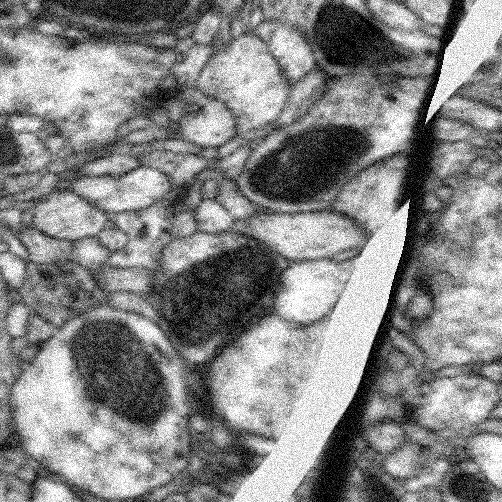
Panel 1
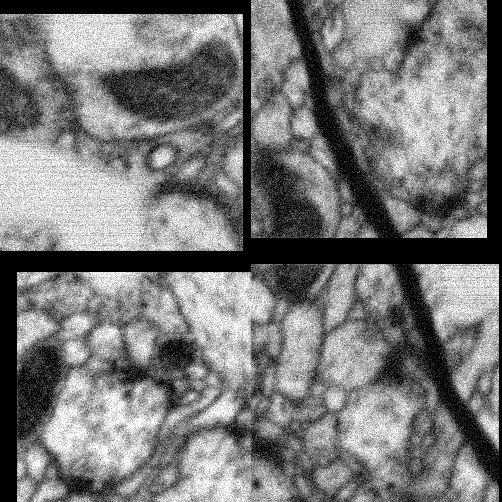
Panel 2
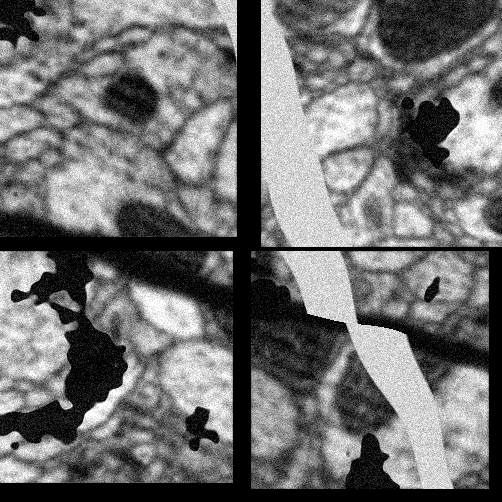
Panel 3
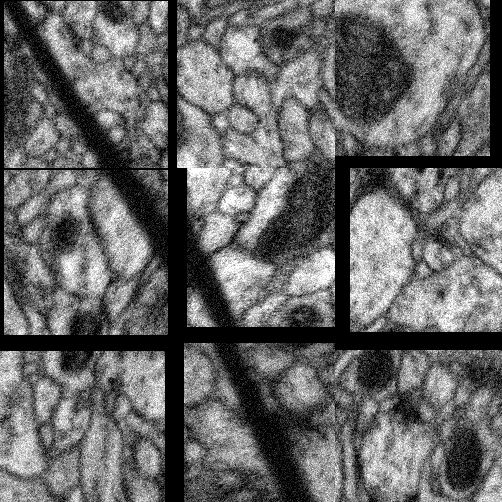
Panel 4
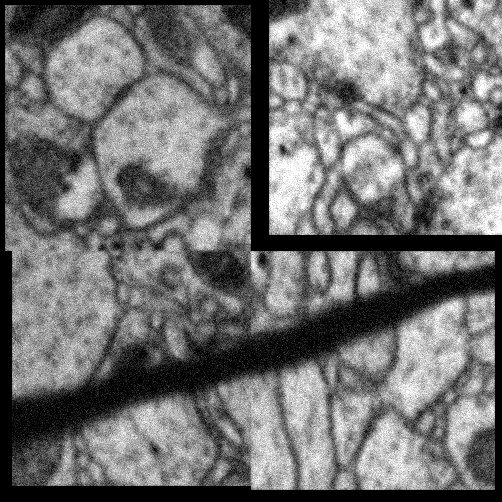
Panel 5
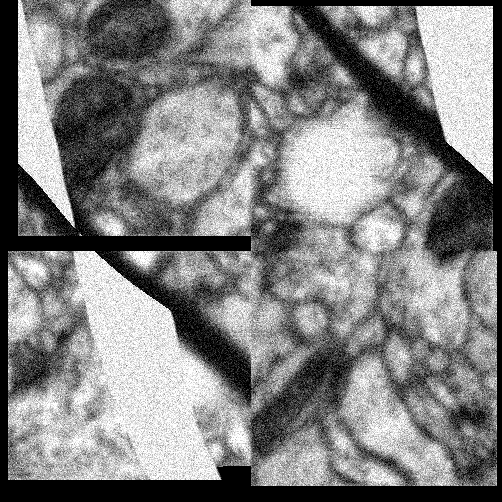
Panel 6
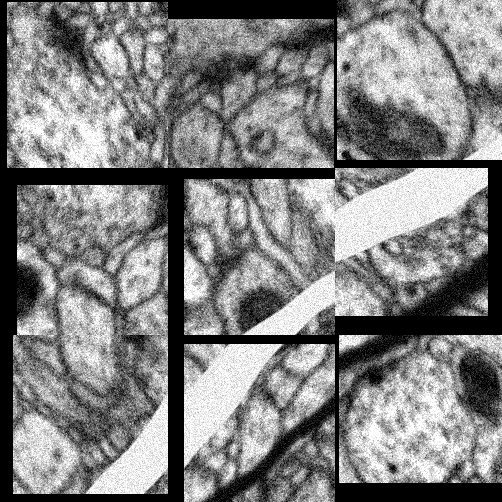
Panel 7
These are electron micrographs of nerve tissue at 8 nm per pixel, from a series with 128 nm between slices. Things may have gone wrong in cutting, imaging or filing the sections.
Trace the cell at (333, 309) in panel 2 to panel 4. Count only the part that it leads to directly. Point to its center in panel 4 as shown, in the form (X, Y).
(219, 229)

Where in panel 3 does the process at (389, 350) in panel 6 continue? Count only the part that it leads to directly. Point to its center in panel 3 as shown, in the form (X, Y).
(28, 145)

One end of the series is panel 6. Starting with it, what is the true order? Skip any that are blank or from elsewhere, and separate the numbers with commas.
6, 3, 1, 4, 2, 7, 5

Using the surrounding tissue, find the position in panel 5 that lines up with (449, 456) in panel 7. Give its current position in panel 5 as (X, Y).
(94, 436)

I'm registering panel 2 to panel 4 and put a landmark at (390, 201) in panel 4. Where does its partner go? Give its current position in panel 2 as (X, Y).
(151, 183)

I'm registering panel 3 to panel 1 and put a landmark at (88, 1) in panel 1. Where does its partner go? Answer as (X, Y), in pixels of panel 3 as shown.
(452, 23)

